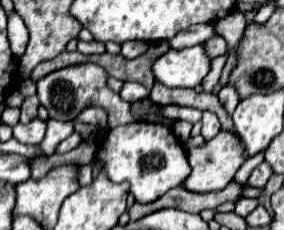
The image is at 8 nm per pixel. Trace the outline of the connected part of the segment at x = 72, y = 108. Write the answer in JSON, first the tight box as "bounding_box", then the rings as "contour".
{"bounding_box":[36,65,171,127],"contour":[[[76,65],[76,67],[60,69],[60,71],[54,71],[54,73],[46,75],[46,77],[42,77],[36,83],[36,87],[38,87],[38,97],[40,97],[42,107],[46,107],[50,119],[56,119],[56,121],[76,121],[78,115],[84,109],[88,109],[88,107],[102,107],[102,109],[108,111],[110,127],[118,127],[118,125],[140,121],[159,123],[167,127],[171,126],[166,121],[132,115],[130,103],[124,103],[118,93],[114,93],[112,89],[108,89],[106,81],[108,81],[108,73],[102,67],[98,67],[98,65]]]}

